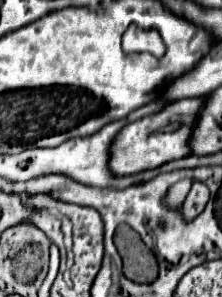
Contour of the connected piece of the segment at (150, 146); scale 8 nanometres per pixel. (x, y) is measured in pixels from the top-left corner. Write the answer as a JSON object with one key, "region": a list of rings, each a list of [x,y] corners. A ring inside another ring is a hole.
{"region":[[[186,98],[182,102],[172,102],[166,104],[158,114],[144,116],[136,122],[126,124],[112,140],[110,144],[110,160],[108,160],[108,170],[114,176],[130,176],[138,174],[142,170],[152,170],[158,168],[170,160],[178,160],[190,154],[190,130],[194,128],[198,110],[202,108],[204,98]]]}

